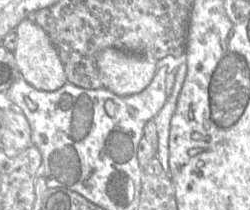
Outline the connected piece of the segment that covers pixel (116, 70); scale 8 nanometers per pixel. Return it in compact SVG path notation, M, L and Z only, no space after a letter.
M106 48L97 57L103 88L118 96L142 92L151 83L156 64L142 54Z

